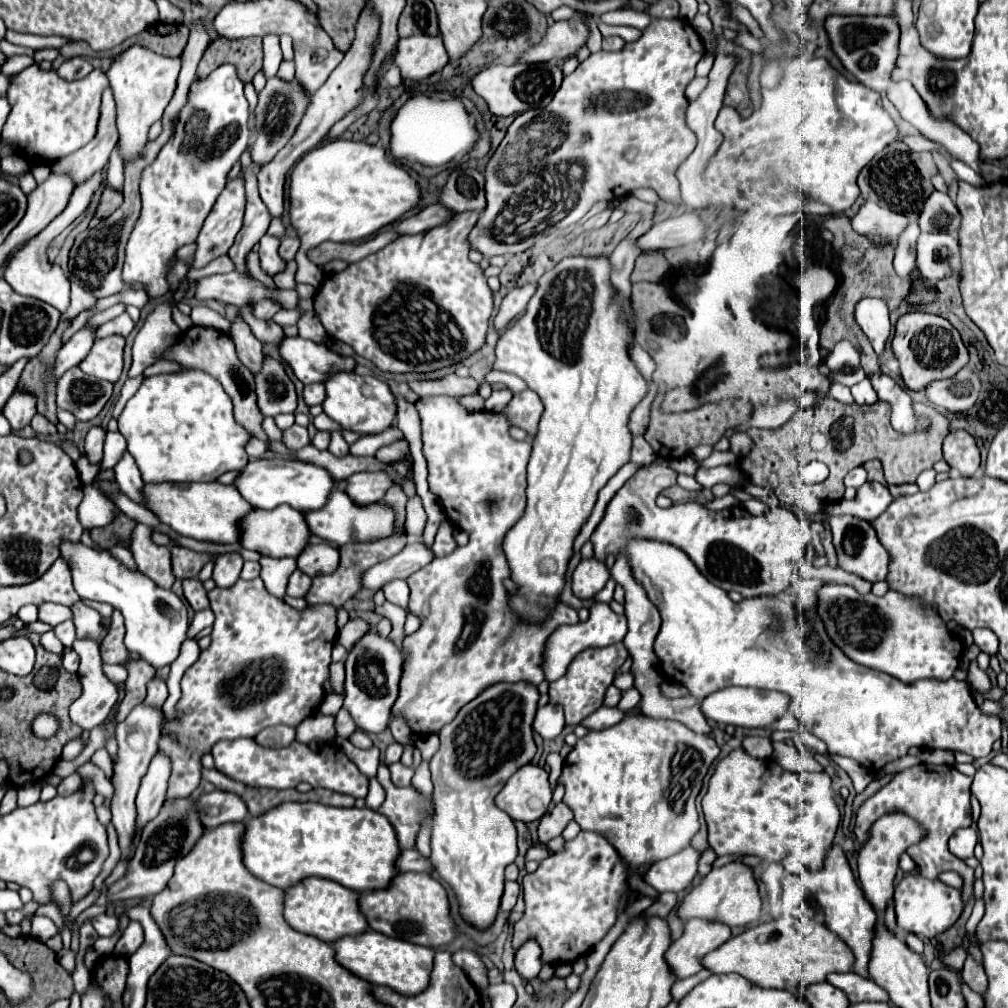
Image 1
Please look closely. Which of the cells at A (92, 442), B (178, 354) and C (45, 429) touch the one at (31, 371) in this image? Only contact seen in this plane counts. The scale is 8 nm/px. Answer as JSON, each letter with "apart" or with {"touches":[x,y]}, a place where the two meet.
{"A":"apart","B":"apart","C":{"touches":[47,418]}}

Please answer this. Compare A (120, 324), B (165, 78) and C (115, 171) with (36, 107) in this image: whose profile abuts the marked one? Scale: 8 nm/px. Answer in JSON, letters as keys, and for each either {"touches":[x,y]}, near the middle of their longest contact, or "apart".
{"A":"apart","B":{"touches":[108,79]},"C":"apart"}

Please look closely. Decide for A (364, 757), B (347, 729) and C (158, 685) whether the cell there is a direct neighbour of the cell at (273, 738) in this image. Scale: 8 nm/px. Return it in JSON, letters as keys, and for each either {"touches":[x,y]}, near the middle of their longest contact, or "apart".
{"A":"apart","B":"apart","C":"apart"}

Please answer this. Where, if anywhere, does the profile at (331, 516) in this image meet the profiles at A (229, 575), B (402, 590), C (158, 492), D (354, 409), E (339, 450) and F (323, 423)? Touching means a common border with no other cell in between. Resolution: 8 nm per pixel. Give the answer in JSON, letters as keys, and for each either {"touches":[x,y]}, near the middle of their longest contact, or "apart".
{"A":"apart","B":"apart","C":"apart","D":"apart","E":"apart","F":"apart"}

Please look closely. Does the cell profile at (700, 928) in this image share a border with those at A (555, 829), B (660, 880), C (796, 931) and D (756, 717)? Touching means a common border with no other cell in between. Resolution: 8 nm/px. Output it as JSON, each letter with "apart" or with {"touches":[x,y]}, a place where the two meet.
{"A":"apart","B":"apart","C":{"touches":[712,949]},"D":"apart"}

